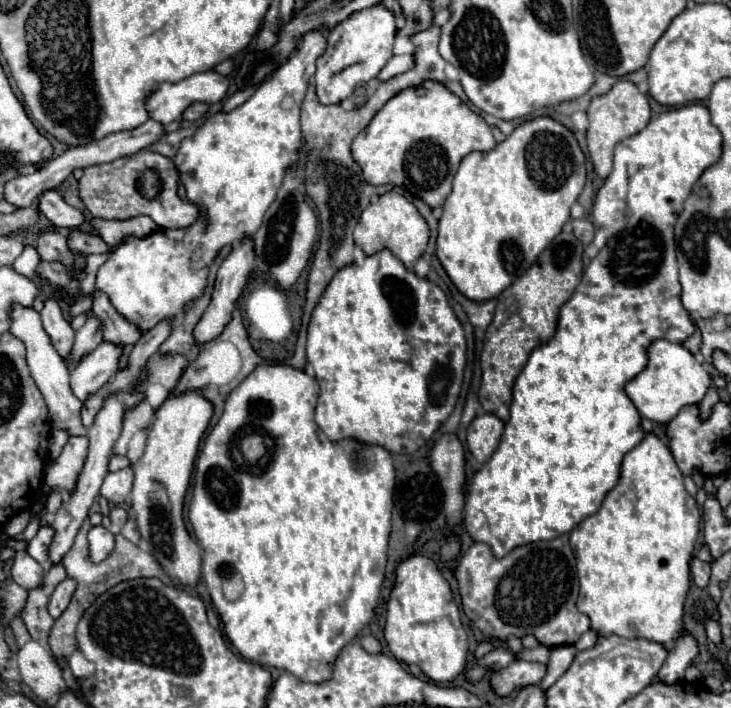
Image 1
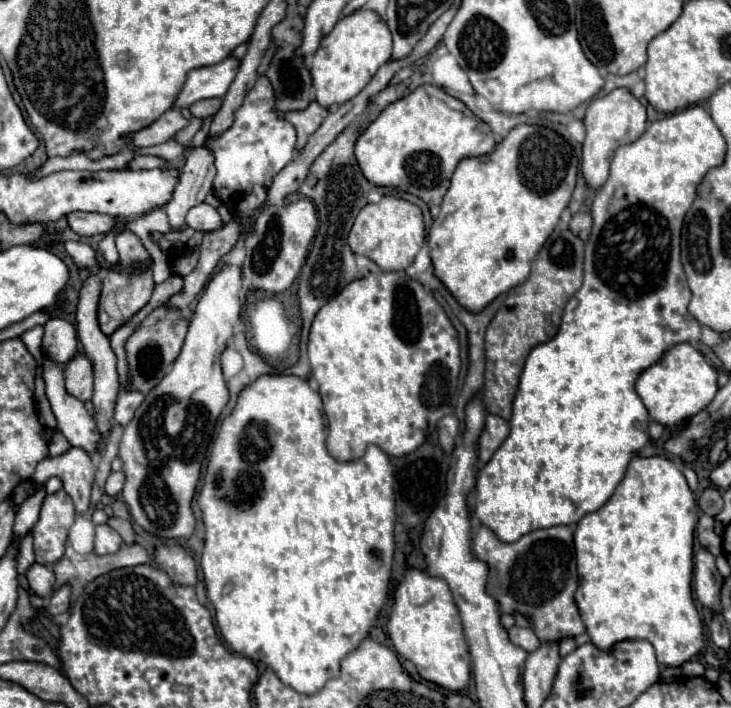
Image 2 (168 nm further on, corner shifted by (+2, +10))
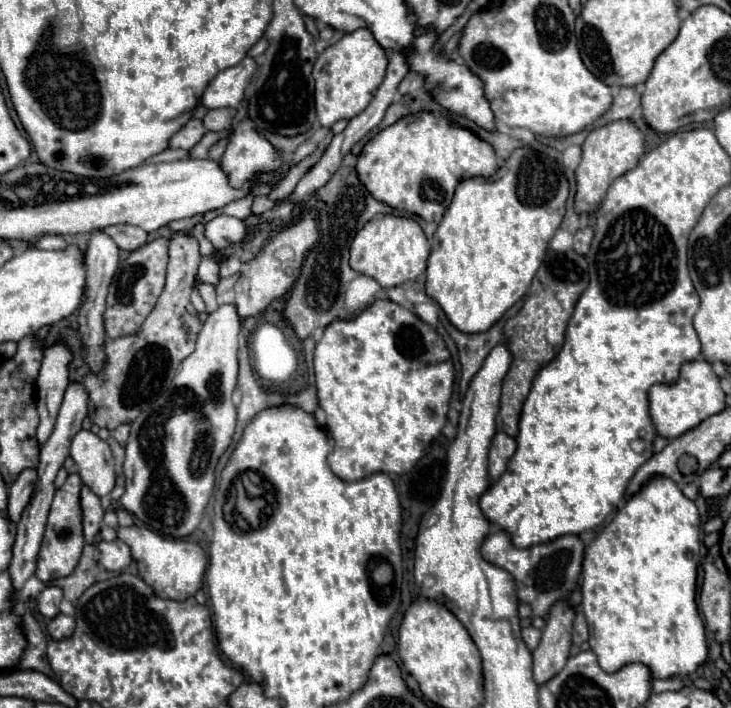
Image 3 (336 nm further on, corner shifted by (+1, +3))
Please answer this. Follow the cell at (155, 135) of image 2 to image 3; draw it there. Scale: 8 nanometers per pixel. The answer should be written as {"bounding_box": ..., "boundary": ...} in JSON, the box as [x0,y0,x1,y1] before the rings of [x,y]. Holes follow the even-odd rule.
{"bounding_box":[171,119,205,149],"boundary":[[[191,119],[179,133],[173,135],[171,139],[171,149],[177,149],[177,147],[183,147],[183,149],[193,149],[201,137],[205,135],[205,125],[201,119]]]}

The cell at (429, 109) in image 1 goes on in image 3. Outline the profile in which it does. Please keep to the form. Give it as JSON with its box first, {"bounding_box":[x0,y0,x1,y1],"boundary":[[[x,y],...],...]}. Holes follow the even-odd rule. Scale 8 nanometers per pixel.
{"bounding_box":[357,113,497,223],"boundary":[[[417,113],[403,117],[397,125],[383,129],[363,147],[357,173],[369,193],[389,207],[419,215],[423,221],[439,223],[453,199],[455,187],[463,179],[491,177],[497,171],[497,157],[489,143],[473,135],[469,129],[439,119],[433,113]]]}

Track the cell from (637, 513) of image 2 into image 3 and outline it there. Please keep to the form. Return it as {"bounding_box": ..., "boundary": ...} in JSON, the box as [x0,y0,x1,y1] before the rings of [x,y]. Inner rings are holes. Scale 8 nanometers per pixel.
{"bounding_box":[581,477,707,679],"boundary":[[[655,477],[619,507],[613,521],[585,551],[581,573],[581,609],[589,625],[589,645],[605,673],[615,673],[629,663],[643,663],[653,679],[669,679],[673,675],[691,675],[707,659],[705,625],[695,603],[699,561],[699,511],[695,503],[681,493],[675,481]]]}

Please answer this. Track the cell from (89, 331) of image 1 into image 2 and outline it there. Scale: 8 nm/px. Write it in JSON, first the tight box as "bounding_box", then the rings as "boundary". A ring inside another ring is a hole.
{"bounding_box":[98,266,154,336],"boundary":[[[142,266],[142,274],[124,274],[116,270],[100,270],[102,292],[98,302],[100,330],[110,336],[134,312],[138,312],[154,290],[152,270]]]}

